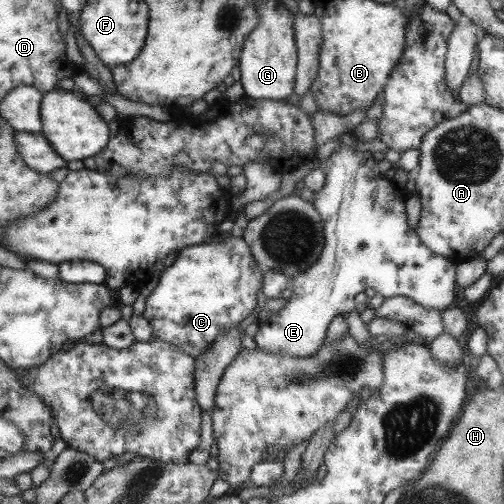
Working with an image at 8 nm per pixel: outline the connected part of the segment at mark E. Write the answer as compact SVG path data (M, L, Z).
M347 130L347 132L339 134L338 137L340 141L339 146L332 151L328 159L320 166L323 174L325 174L325 184L319 191L314 192L313 202L311 203L322 223L324 246L322 247L321 254L319 254L319 260L315 261L315 263L311 263L311 265L300 272L300 274L295 274L288 278L288 284L292 293L287 303L285 303L277 313L263 310L260 319L257 320L258 330L253 336L253 340L255 341L256 347L265 353L287 354L295 358L306 358L314 354L322 346L325 340L325 330L327 330L329 322L333 320L333 316L346 315L349 311L353 310L353 297L355 294L363 292L366 288L373 289L375 294L377 293L379 296L383 296L384 299L394 296L403 296L419 304L419 306L427 308L427 310L439 310L441 312L447 309L454 299L459 296L459 289L457 287L457 266L452 261L446 260L446 257L439 257L437 254L434 254L418 240L417 234L410 228L409 222L405 220L406 210L403 210L403 204L406 204L405 200L395 200L395 192L397 192L397 190L391 186L391 182L383 182L383 180L381 180L381 174L377 169L377 161L373 160L371 152L362 152L356 149L358 138L355 138L353 130Z

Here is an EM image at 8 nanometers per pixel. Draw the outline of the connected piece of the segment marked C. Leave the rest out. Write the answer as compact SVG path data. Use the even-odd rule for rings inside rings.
M227 238L223 242L214 244L199 244L183 248L176 254L175 260L168 268L164 268L159 276L158 284L155 289L149 293L144 302L144 311L142 317L147 319L151 325L152 334L156 339L166 341L174 345L183 353L197 357L202 355L219 335L225 331L239 325L239 322L247 318L255 308L255 294L262 288L264 269L253 262L252 254L249 254L250 248L242 238ZM203 256L209 256L211 268L205 270L201 268Z

